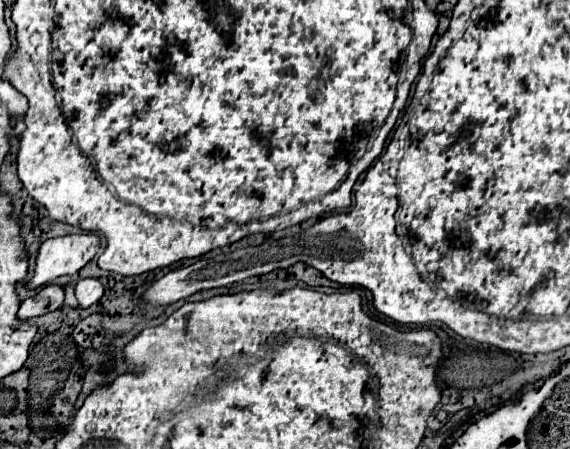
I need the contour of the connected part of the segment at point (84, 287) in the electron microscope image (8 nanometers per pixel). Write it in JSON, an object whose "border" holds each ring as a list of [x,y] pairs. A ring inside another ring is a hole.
{"border":[[[81,279],[75,287],[75,295],[81,307],[91,307],[103,297],[103,285],[99,279]]]}

